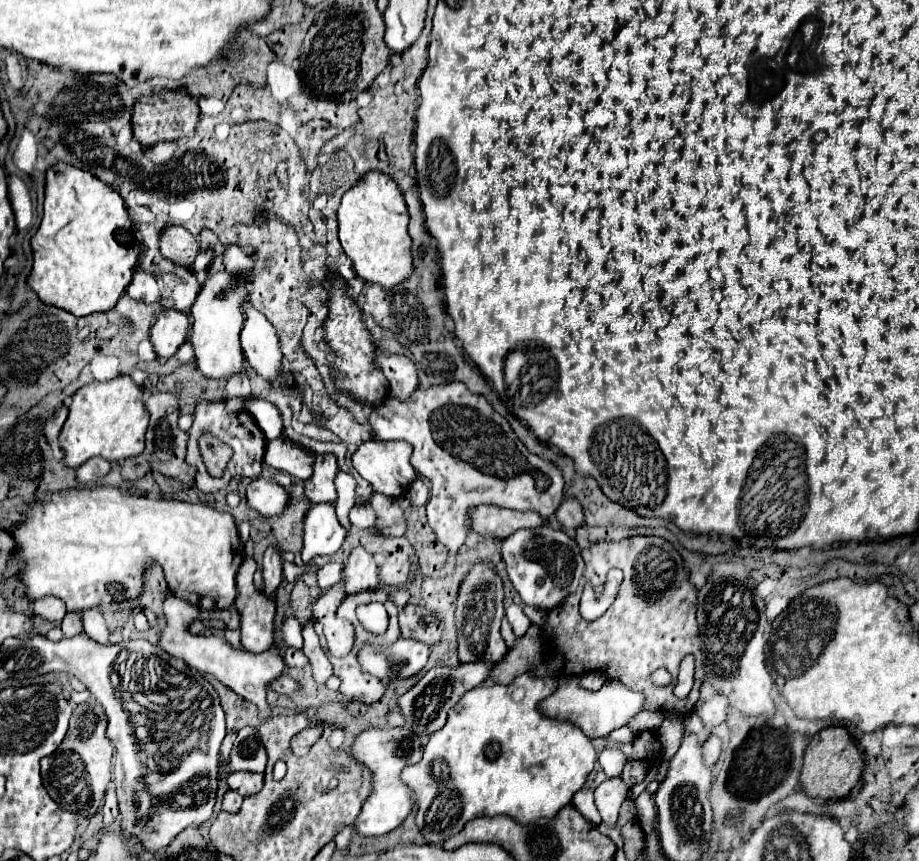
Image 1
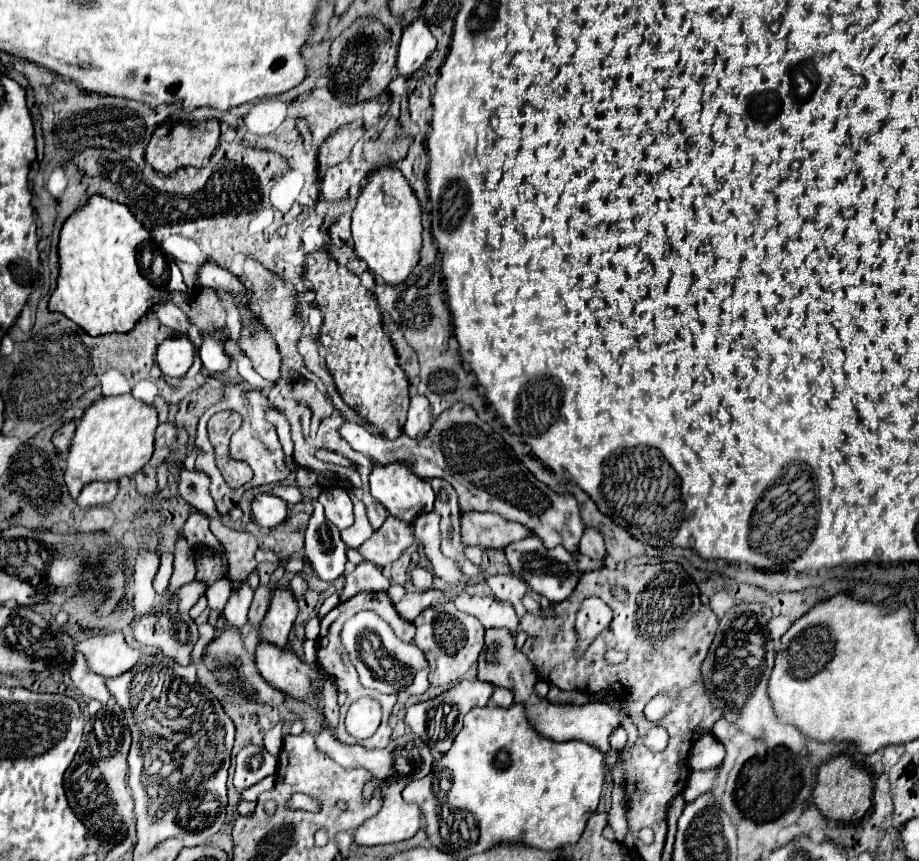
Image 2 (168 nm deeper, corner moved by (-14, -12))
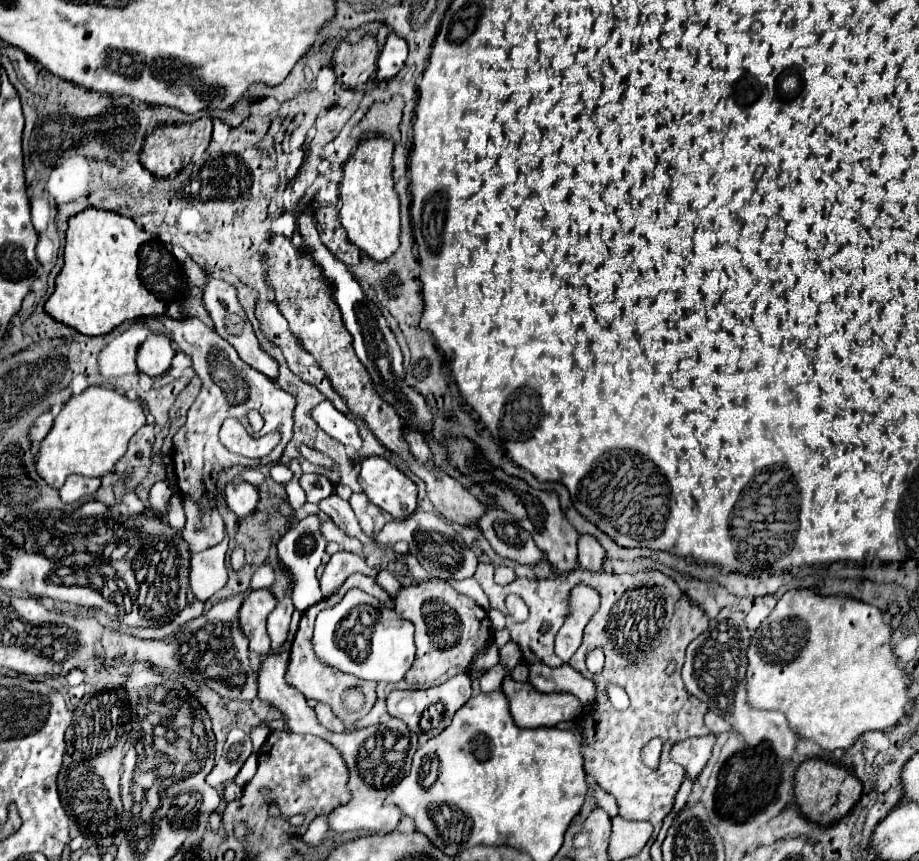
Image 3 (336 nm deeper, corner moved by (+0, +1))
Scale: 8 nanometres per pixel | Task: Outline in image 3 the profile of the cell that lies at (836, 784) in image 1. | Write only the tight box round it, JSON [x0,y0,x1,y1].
[794,758,864,824]

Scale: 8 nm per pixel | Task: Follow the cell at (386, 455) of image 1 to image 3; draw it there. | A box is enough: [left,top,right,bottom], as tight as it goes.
[358,456,418,518]

